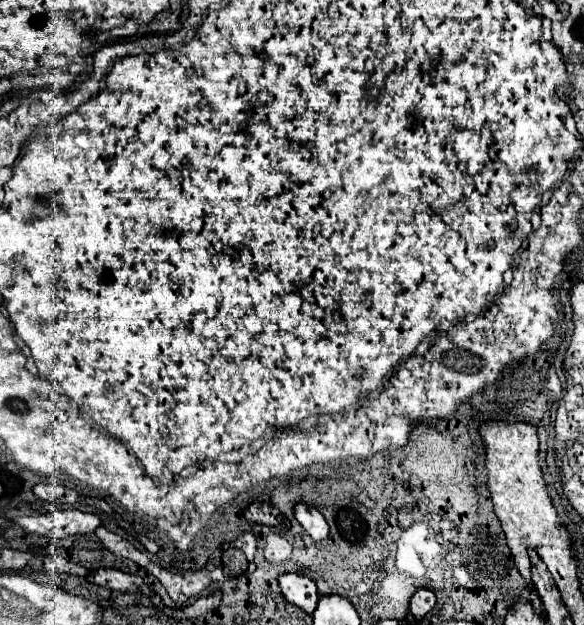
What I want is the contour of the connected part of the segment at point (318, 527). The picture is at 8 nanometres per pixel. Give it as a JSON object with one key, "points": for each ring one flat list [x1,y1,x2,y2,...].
{"points":[[297,504,295,506,295,518,313,540,321,542,321,540,329,538,327,520,323,518,323,514,319,510,315,510,311,506,305,506,305,504]]}

